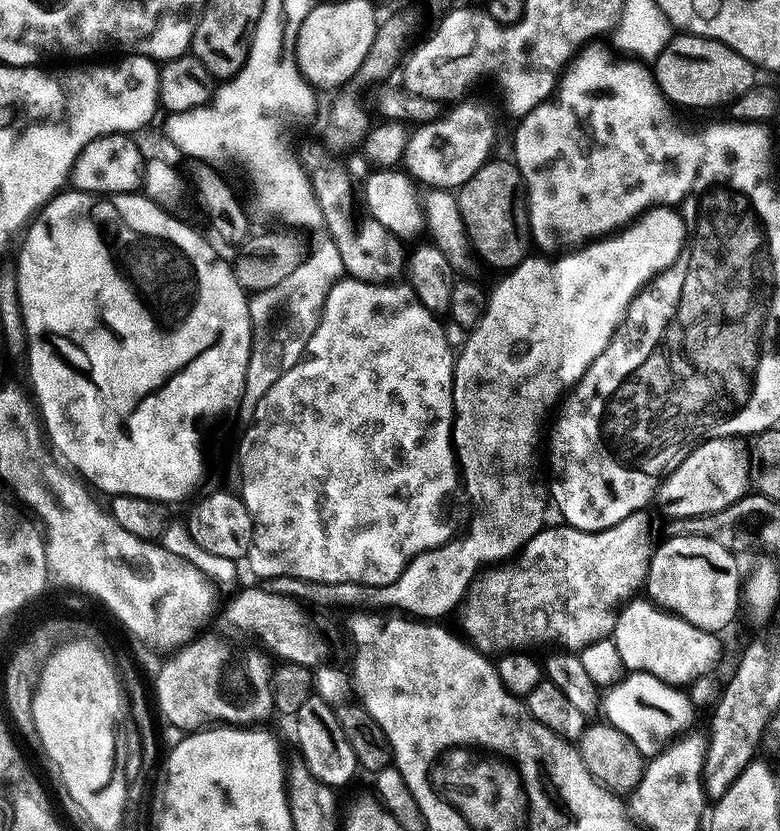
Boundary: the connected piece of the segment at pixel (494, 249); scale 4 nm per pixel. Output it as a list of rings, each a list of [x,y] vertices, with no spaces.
[[[489,159],[456,192],[456,205],[464,223],[464,233],[473,253],[476,252],[492,268],[507,270],[519,264],[530,250],[528,205],[524,180],[511,159]]]

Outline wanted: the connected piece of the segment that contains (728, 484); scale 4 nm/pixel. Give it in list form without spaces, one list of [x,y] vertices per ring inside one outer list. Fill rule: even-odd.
[[[723,436],[707,440],[698,445],[670,475],[656,485],[654,508],[668,516],[669,521],[714,514],[718,510],[726,510],[726,506],[749,495],[753,476],[754,461],[749,445],[743,439]]]

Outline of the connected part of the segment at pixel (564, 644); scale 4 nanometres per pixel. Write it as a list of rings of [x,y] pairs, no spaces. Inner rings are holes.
[[[644,510],[635,512],[630,514],[630,518],[622,518],[622,522],[601,532],[583,532],[567,526],[541,528],[515,562],[497,567],[483,577],[485,580],[480,592],[486,600],[473,608],[463,609],[463,631],[470,637],[471,643],[481,652],[492,654],[495,648],[520,650],[538,640],[557,640],[561,649],[579,650],[587,644],[609,639],[616,625],[617,608],[637,593],[634,591],[639,586],[641,589],[648,578],[648,563],[654,547],[648,514]]]

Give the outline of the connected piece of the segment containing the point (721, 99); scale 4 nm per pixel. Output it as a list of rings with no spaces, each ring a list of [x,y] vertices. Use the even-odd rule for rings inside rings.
[[[676,34],[665,48],[655,53],[655,56],[654,75],[661,94],[673,105],[681,104],[684,108],[720,108],[723,104],[724,107],[731,106],[735,100],[742,98],[742,94],[746,94],[758,84],[756,65],[742,58],[742,54],[730,50],[730,46],[726,46],[721,40],[711,40],[705,36],[691,34]]]

